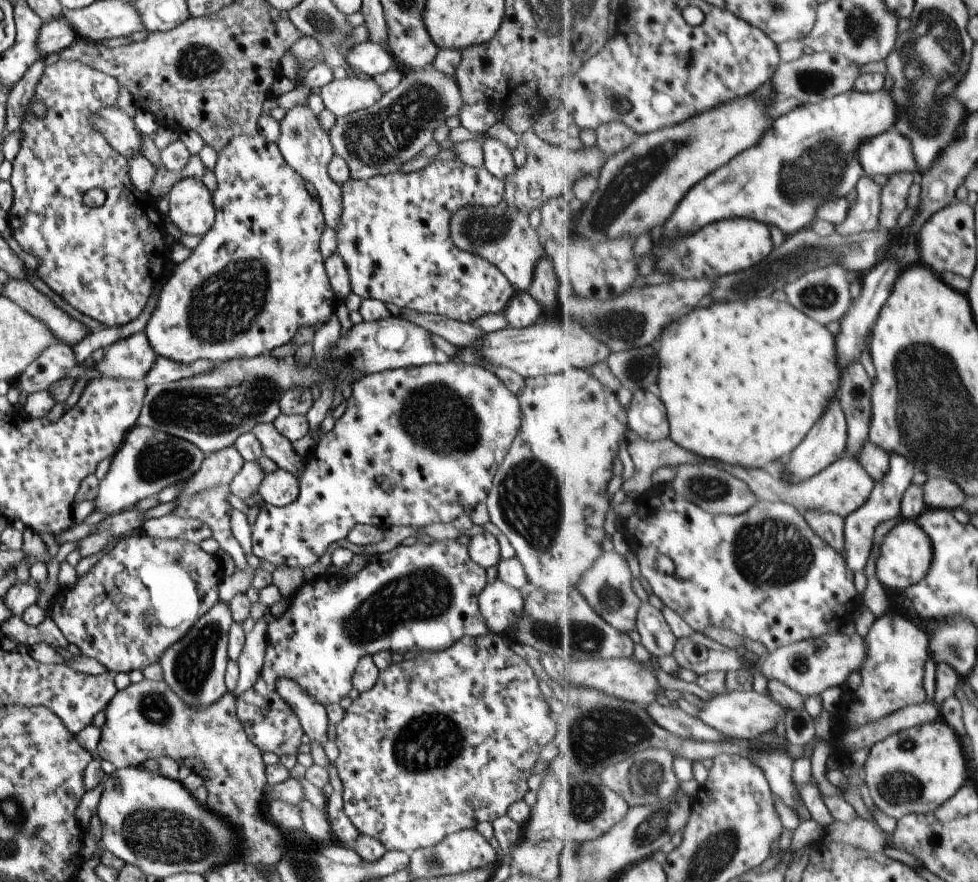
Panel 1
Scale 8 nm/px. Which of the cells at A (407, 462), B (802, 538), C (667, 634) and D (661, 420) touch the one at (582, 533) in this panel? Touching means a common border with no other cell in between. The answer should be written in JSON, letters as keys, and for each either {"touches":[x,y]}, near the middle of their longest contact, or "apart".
{"A":{"touches":[509,445]},"B":"apart","C":"apart","D":{"touches":[627,420]}}

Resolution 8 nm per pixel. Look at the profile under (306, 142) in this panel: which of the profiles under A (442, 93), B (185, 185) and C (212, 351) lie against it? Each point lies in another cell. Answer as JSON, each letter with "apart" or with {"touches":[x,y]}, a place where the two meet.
{"A":{"touches":[329,142]},"B":"apart","C":{"touches":[286,163]}}

